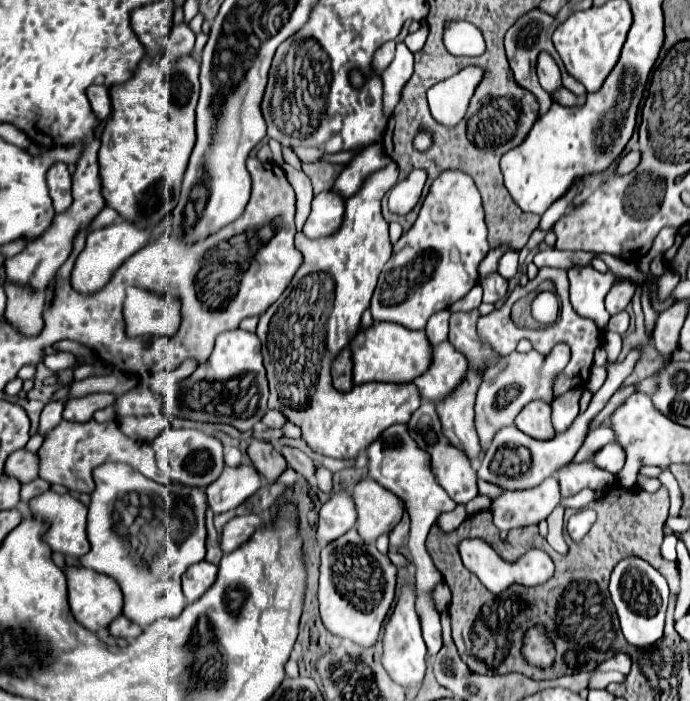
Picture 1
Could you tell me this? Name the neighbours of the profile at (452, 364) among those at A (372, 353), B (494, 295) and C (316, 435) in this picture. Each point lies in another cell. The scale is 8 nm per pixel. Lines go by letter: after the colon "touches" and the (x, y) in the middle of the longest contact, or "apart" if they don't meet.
A: touches (427, 366)
B: apart
C: touches (418, 390)

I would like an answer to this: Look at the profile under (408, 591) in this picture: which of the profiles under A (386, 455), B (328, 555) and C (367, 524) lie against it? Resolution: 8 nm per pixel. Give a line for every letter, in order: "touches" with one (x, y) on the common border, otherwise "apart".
A: touches (420, 621)
B: touches (388, 613)
C: apart

